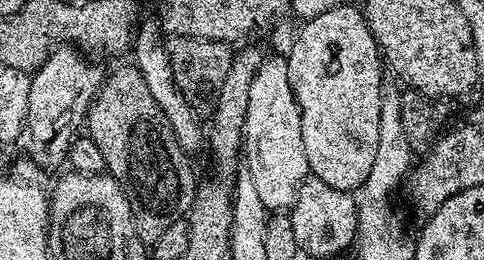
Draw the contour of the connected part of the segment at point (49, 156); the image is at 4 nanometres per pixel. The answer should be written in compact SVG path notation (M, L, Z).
M58 45L47 61L32 72L31 97L27 97L27 117L23 121L19 147L35 166L53 171L66 162L69 144L78 138L80 131L77 130L86 126L89 106L107 78L106 72L101 72L93 63L96 62L90 61L76 47Z

